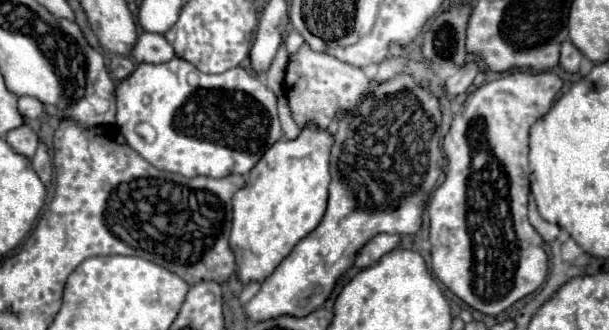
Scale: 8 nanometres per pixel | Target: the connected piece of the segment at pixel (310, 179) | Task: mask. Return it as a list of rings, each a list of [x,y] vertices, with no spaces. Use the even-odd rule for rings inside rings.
[[[313,122],[305,124],[305,128],[295,140],[281,138],[279,142],[275,142],[253,166],[245,186],[233,196],[233,228],[229,242],[239,264],[239,278],[243,282],[249,280],[263,282],[293,250],[293,246],[321,222],[327,208],[327,188],[331,182],[329,174],[331,146],[333,146],[333,134],[329,134],[329,130],[323,130]]]

